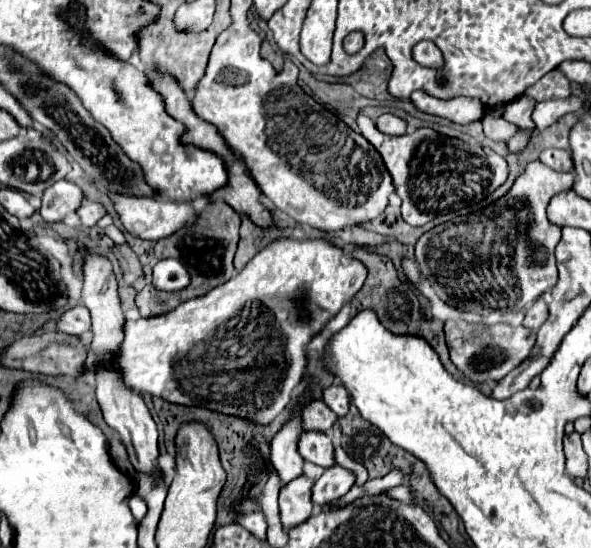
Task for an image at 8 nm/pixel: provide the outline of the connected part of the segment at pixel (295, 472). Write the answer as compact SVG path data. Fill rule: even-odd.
M309 388L303 390L303 394L299 394L297 402L291 408L291 420L287 420L283 424L283 428L275 434L275 438L271 440L271 464L279 470L279 476L283 480L283 484L287 484L289 480L297 478L303 474L303 456L297 450L297 442L299 436L303 434L303 426L301 426L301 412L303 408L313 402L313 394Z

